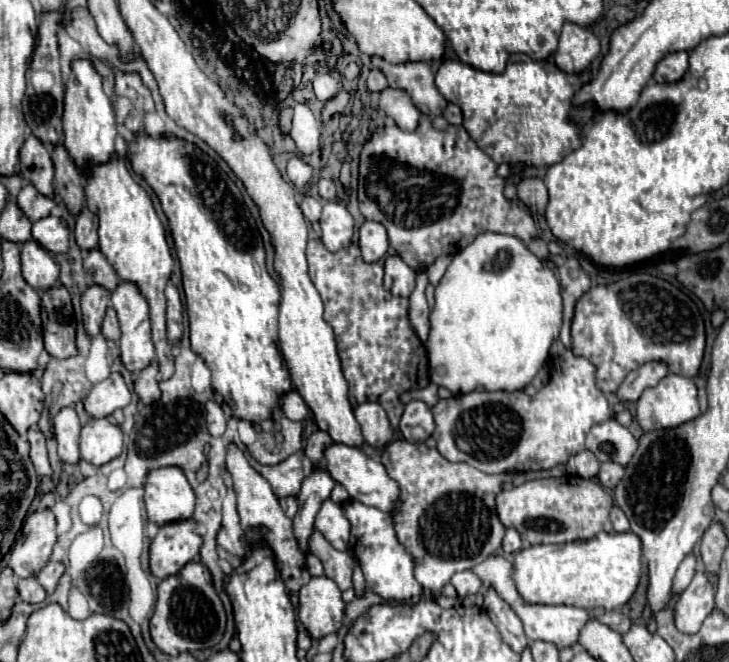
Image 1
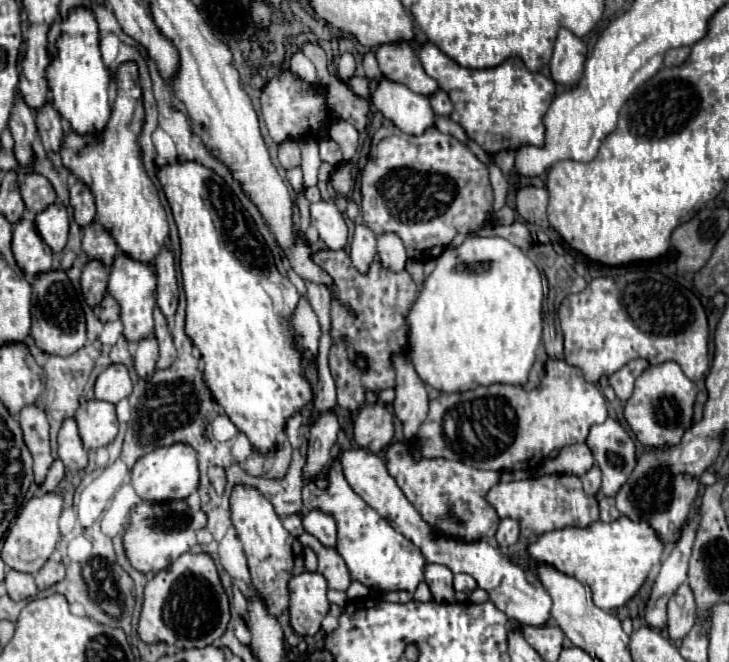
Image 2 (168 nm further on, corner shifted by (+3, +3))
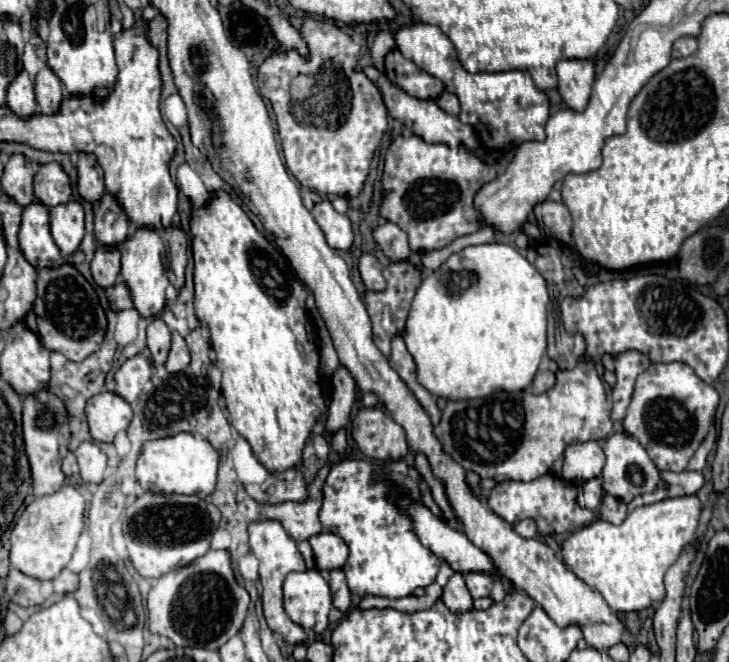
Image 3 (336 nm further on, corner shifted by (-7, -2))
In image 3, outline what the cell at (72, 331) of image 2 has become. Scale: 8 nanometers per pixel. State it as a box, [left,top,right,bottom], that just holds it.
[34,263,106,361]

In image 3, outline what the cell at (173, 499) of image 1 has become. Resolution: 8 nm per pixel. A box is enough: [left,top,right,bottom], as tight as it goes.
[136,433,218,499]

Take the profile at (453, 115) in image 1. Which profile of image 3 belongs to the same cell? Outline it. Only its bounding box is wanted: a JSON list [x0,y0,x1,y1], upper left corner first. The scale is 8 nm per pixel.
[436,91,460,115]

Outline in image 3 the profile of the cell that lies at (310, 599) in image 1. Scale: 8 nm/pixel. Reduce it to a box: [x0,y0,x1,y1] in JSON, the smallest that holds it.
[284,569,332,635]

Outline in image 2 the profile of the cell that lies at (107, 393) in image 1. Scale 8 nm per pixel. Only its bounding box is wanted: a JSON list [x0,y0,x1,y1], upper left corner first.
[94,364,132,402]

